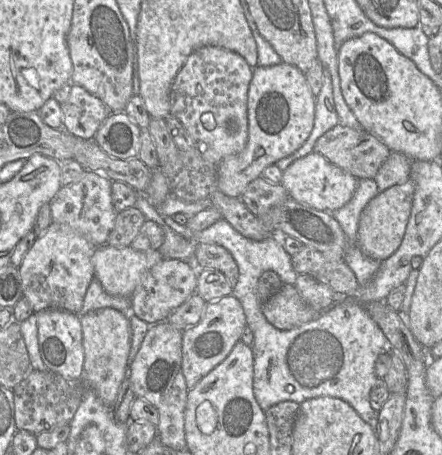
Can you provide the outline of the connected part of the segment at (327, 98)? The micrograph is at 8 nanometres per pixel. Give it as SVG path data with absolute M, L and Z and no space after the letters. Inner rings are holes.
M325 68L323 69L322 87L315 100L315 106L314 126L307 140L294 153L275 163L282 171L295 160L314 151L313 148L317 139L339 123L333 98L331 75Z

